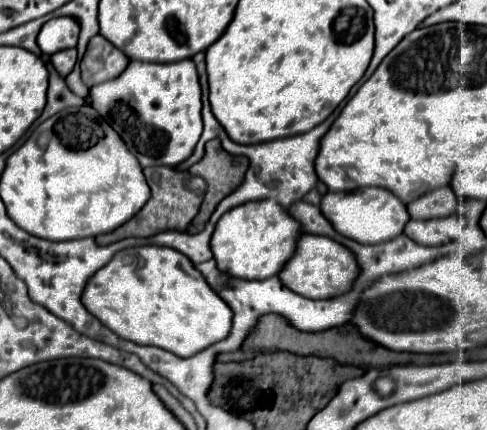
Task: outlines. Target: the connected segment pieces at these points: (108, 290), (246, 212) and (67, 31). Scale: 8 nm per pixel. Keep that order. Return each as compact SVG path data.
M156 245L130 247L112 257L86 285L82 303L122 339L192 357L222 341L232 329L232 309L204 281L186 255Z
M262 199L238 205L224 213L214 229L210 247L222 273L240 279L268 279L278 275L286 261L292 259L302 233L300 221L292 219L284 207L276 205L272 199Z
M72 17L50 19L48 23L44 23L44 27L38 33L38 45L42 53L54 55L58 51L76 47L78 33L80 33L80 25L76 19Z

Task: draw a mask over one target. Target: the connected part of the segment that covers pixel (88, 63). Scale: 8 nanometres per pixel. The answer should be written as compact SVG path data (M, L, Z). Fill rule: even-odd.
M96 35L90 39L88 49L80 61L82 81L88 89L92 89L98 83L116 79L128 67L128 63L130 59L120 49L116 49L102 35Z

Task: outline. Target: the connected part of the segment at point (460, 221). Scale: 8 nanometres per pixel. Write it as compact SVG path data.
M460 213L442 217L442 219L428 219L428 221L416 221L412 219L404 233L420 243L420 245L444 245L452 241L452 233L460 233L466 223L466 217L460 217Z

